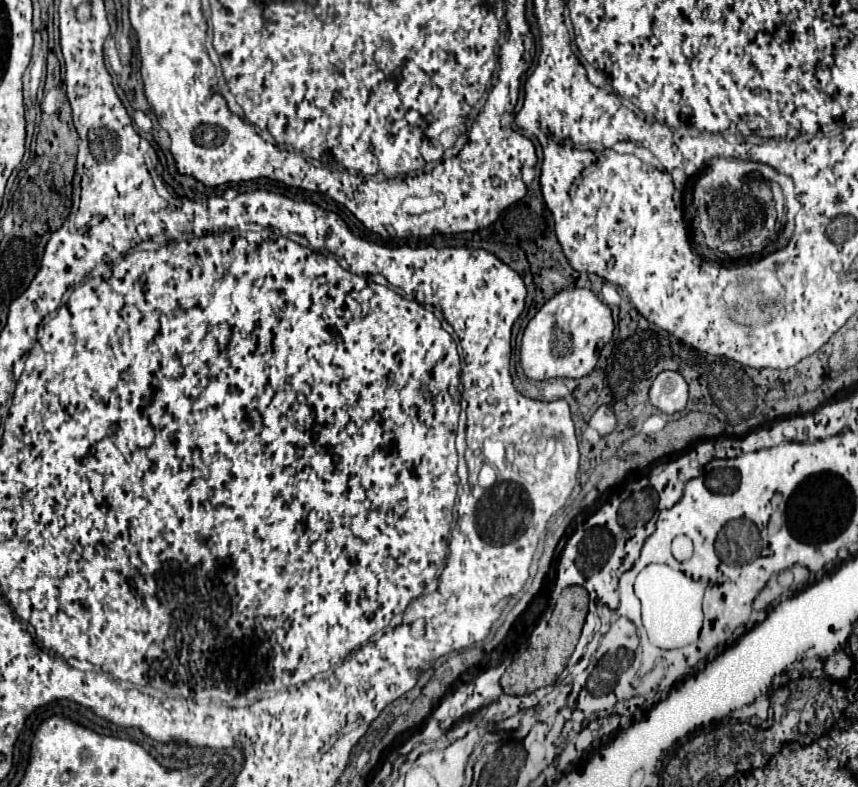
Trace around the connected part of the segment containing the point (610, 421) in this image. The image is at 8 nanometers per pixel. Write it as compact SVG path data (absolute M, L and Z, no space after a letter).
M599 406L593 418L589 420L589 426L599 432L599 436L607 436L615 430L615 414L611 406Z

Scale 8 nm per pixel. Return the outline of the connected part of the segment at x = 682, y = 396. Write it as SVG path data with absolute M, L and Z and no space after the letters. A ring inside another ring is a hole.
M665 370L653 380L649 398L663 414L683 412L687 406L687 382L679 372Z

